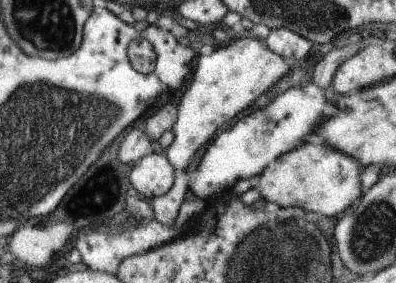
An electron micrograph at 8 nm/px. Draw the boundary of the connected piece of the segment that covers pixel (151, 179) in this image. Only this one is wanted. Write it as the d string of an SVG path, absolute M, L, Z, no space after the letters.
M164 153L150 154L133 165L130 183L150 202L170 191L175 180L175 169Z

